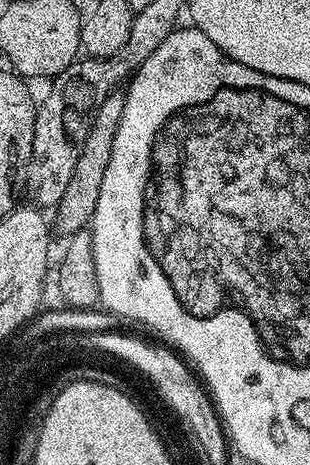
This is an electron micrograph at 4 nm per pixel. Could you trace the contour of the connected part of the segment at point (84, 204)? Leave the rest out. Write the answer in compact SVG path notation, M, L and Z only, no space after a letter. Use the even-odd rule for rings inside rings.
M114 92L99 104L95 112L95 120L91 124L91 132L87 132L87 140L81 149L79 160L75 164L75 173L67 183L67 192L63 192L63 200L55 207L57 226L65 236L86 229L92 223L93 213L99 204L99 187L103 185L103 172L107 172L107 163L111 161L111 144L115 140L115 132L119 132L119 116L123 116L124 93Z

